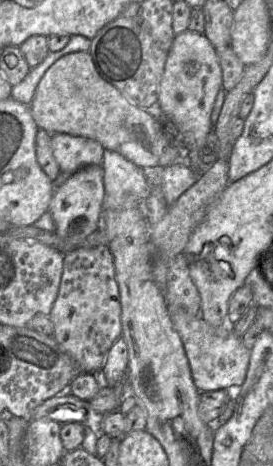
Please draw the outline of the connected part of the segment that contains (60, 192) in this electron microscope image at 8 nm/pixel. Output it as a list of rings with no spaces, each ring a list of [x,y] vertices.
[[[101,165],[87,166],[69,175],[55,188],[48,209],[56,225],[55,232],[73,248],[79,247],[102,226],[103,200],[104,171]]]

